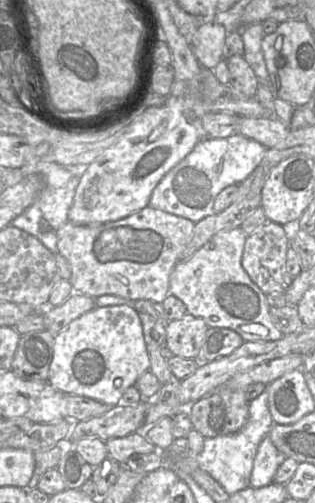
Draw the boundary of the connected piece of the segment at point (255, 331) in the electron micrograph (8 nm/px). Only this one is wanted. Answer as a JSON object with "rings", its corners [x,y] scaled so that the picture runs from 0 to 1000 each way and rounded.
{"rings":[[[762,451],[730,457],[702,457],[683,467],[676,467],[673,473],[632,497],[625,497],[603,513],[597,513],[594,517],[562,521],[540,545],[537,581],[587,604],[594,620],[600,624],[641,634],[663,650],[705,650],[737,654],[749,658],[771,672],[775,678],[848,680],[883,676],[895,672],[902,664],[879,654],[879,650],[870,646],[860,634],[860,610],[848,600],[844,584],[835,583],[829,575],[794,555],[794,551],[771,535],[765,525],[768,505],[784,469],[787,467]]]}

